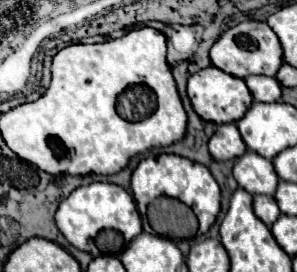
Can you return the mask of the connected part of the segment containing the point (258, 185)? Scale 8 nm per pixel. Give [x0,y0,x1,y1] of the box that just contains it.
[234,150,278,196]

